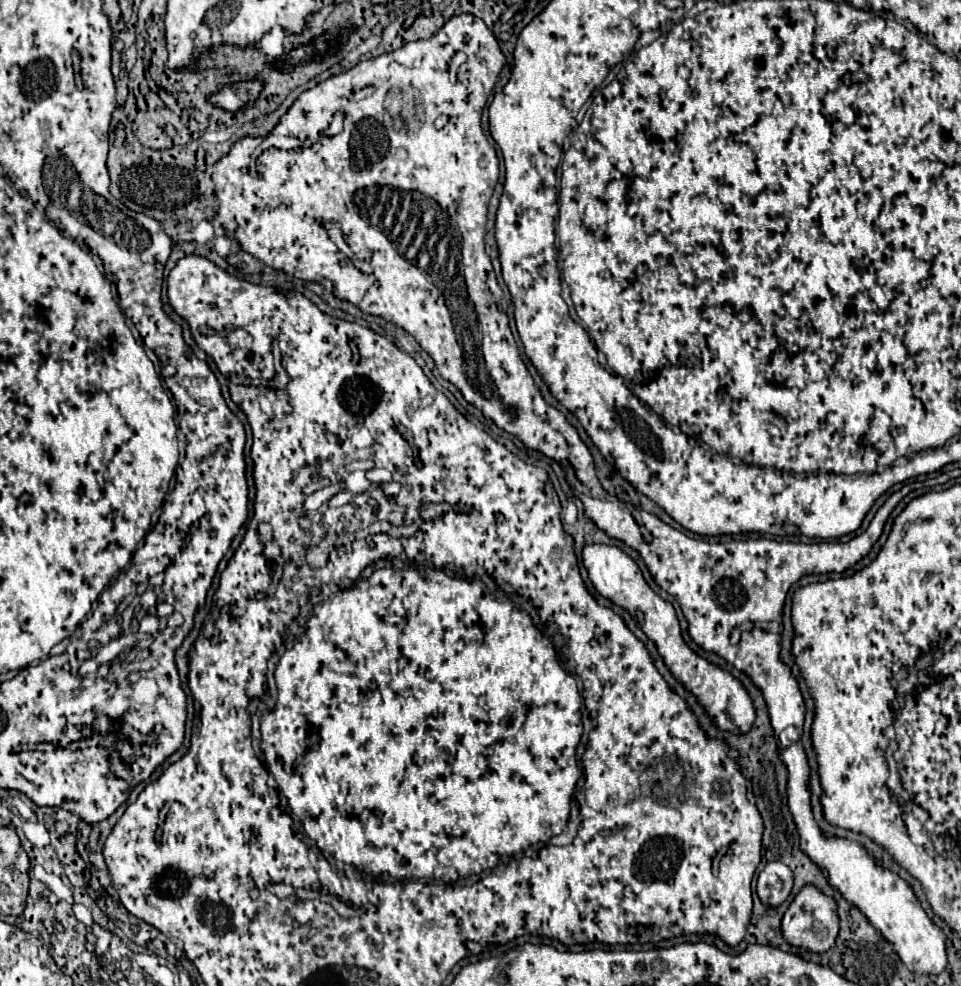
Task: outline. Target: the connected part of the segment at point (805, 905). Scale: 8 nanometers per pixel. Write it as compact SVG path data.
M804 886L801 891L794 896L790 908L786 910L782 918L782 932L784 938L800 948L806 948L810 952L826 952L832 948L836 936L840 930L840 920L836 916L836 900L832 896L824 896L816 886Z

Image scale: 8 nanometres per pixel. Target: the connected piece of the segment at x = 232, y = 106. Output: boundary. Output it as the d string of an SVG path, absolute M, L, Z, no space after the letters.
M218 88L218 92L208 96L208 100L212 100L212 104L216 104L216 108L224 108L228 112L236 112L242 108L242 104L238 102L236 94L230 88Z

